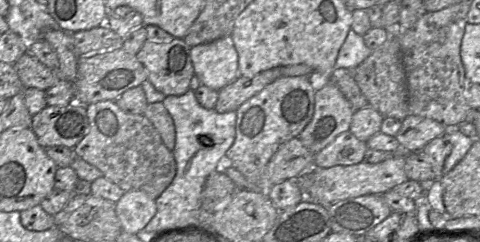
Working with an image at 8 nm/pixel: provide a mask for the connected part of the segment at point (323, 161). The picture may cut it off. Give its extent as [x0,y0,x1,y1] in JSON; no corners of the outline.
[314,131,367,168]

